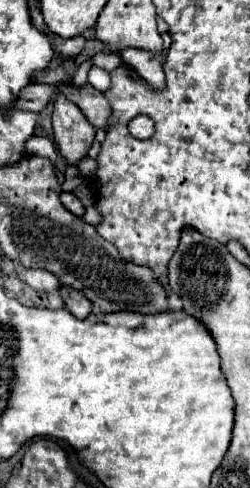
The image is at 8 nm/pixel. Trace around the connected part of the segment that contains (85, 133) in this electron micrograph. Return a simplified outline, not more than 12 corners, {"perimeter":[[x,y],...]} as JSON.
{"perimeter":[[62,94],[54,102],[54,140],[68,164],[86,156],[94,128]]}

